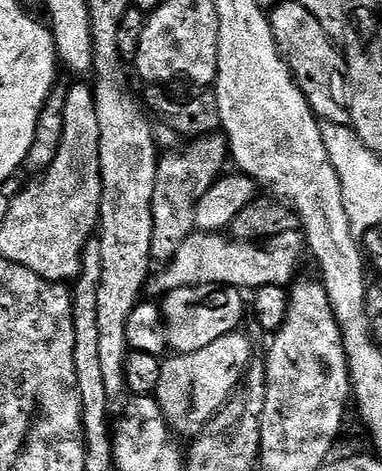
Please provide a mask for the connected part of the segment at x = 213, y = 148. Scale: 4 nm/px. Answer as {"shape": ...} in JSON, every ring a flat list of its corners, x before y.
{"shape":[[217,132,189,141,185,150,177,154,168,154,156,163,156,183,154,184,154,200,152,215,154,216,154,234,152,236,153,259,160,264,167,264,178,252,178,248,194,232,194,212,198,200,206,196,206,192,221,177,225,169,224,161,230,158,228,140,223,133]]}

